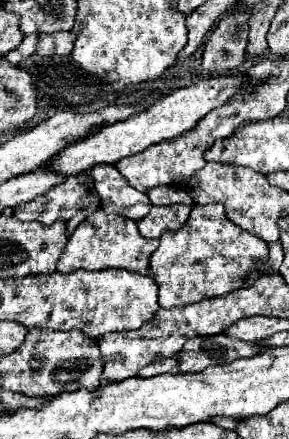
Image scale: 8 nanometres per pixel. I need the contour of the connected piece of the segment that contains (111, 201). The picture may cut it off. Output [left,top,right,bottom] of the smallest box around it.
[90,164,150,222]

